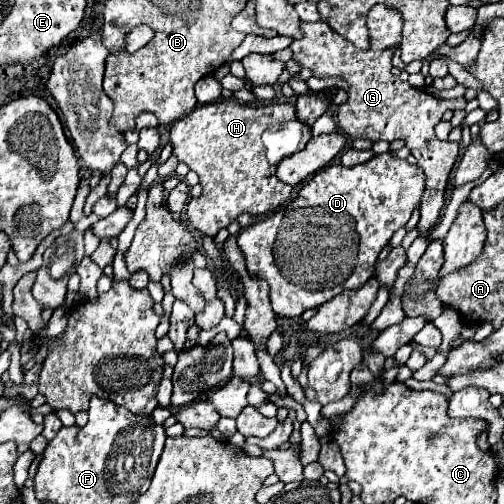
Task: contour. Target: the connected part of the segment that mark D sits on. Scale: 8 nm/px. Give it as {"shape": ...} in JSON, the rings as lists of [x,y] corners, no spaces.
{"shape":[[[383,153],[383,155],[375,155],[371,161],[363,163],[363,165],[355,165],[355,167],[343,167],[343,165],[329,165],[325,169],[321,169],[319,173],[315,173],[303,187],[301,191],[297,193],[297,197],[293,201],[289,201],[287,205],[279,207],[273,215],[245,227],[239,237],[237,237],[237,243],[245,255],[245,263],[247,263],[247,269],[251,275],[257,275],[261,279],[265,279],[269,283],[269,297],[271,297],[271,305],[273,305],[273,311],[277,315],[283,315],[283,317],[297,317],[301,315],[305,309],[309,307],[319,307],[321,303],[333,299],[335,295],[339,295],[341,291],[345,289],[357,289],[363,285],[363,281],[371,279],[373,273],[375,273],[375,261],[377,261],[377,255],[381,253],[381,249],[389,243],[389,239],[393,237],[393,233],[399,229],[399,227],[405,227],[405,223],[411,219],[411,213],[415,211],[415,207],[419,207],[421,203],[421,195],[425,191],[425,175],[423,171],[417,167],[417,165],[409,165],[405,159],[395,159],[391,157],[389,153]]]}

